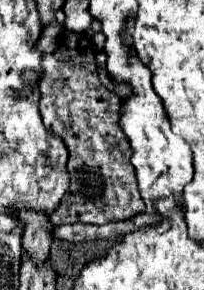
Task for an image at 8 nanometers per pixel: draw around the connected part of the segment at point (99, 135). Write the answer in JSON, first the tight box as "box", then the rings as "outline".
{"box":[39,33,145,225],"outline":[[[63,33],[55,53],[43,55],[41,61],[45,71],[39,83],[43,123],[49,131],[59,135],[69,149],[67,171],[71,185],[57,213],[51,215],[55,225],[79,221],[103,225],[109,221],[125,221],[145,211],[131,165],[131,147],[119,127],[121,99],[99,81],[93,51],[89,37]]]}

